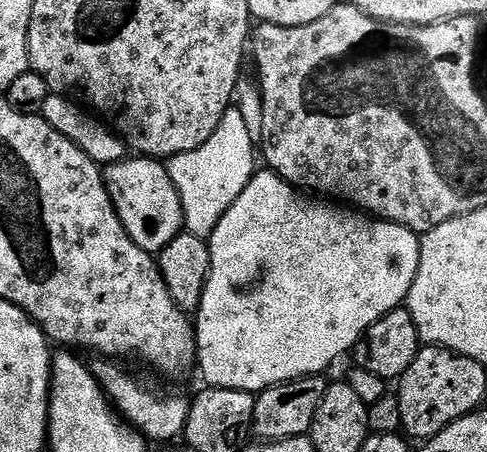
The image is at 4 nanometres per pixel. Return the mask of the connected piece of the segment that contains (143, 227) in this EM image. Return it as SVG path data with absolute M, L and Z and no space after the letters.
M134 156L129 160L107 165L104 177L106 190L118 207L120 220L128 236L132 236L138 245L145 245L151 252L160 252L172 239L183 233L182 198L170 179L169 169L161 161Z

